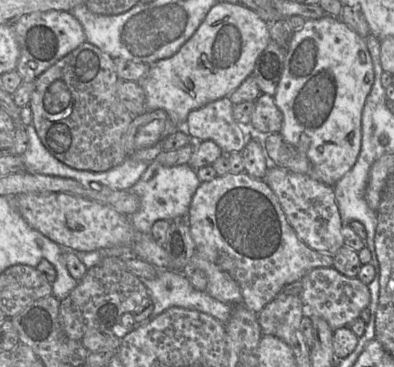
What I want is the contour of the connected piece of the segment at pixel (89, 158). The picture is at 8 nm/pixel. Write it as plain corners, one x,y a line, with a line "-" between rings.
83,42
58,60
34,80
29,106
32,124
44,147
65,165
85,171
103,172
121,164
127,157
122,137
134,116
120,102
117,86
122,81
117,75
114,59
97,46

